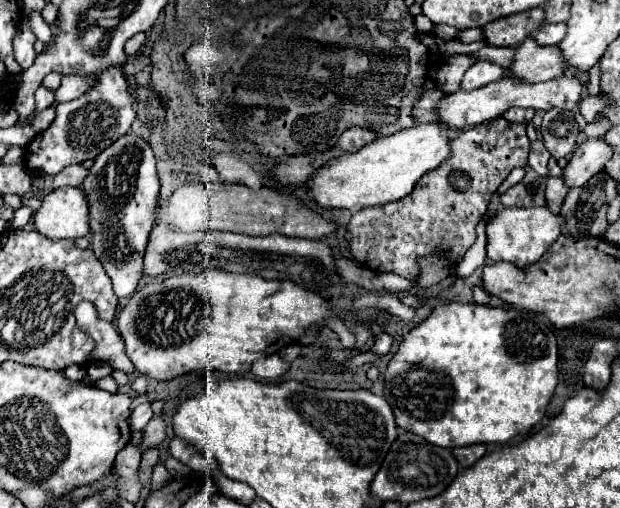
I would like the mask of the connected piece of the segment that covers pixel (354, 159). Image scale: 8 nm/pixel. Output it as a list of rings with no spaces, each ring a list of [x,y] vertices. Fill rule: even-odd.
[[[436,120],[404,128],[392,136],[380,136],[374,142],[360,148],[358,152],[344,152],[342,156],[332,158],[326,166],[322,166],[310,178],[310,196],[322,208],[368,208],[408,196],[424,174],[436,170],[444,160],[452,156],[450,142],[452,136],[456,136],[458,132],[460,130]]]

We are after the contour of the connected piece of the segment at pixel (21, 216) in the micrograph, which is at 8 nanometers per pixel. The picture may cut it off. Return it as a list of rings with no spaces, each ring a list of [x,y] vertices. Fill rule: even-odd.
[[[22,206],[14,212],[14,220],[10,222],[10,228],[22,228],[30,222],[30,208],[28,206]]]

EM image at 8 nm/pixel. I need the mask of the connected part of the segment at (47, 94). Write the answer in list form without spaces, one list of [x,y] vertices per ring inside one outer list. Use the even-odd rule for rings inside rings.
[[[38,90],[36,92],[36,112],[54,104],[54,90]]]

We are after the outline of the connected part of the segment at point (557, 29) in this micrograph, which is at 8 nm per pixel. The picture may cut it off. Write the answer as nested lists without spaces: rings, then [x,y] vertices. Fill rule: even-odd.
[[[544,24],[536,34],[536,42],[542,46],[554,46],[560,44],[564,36],[566,36],[566,24]]]

